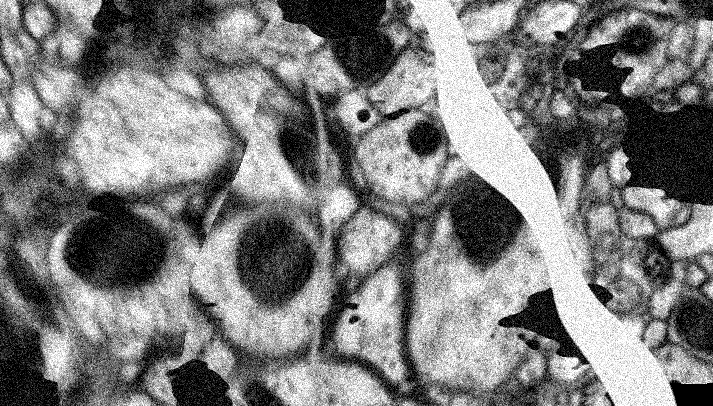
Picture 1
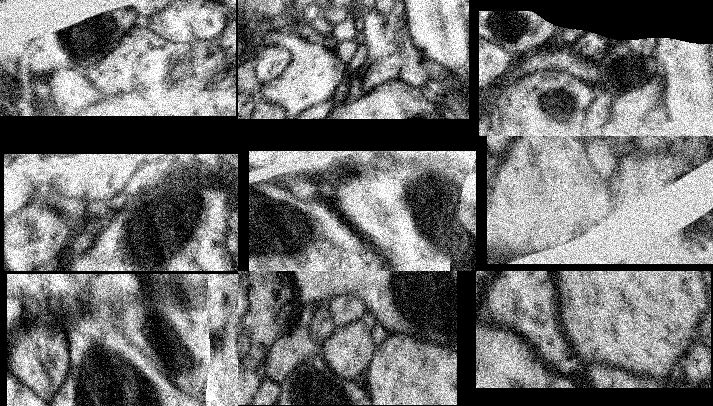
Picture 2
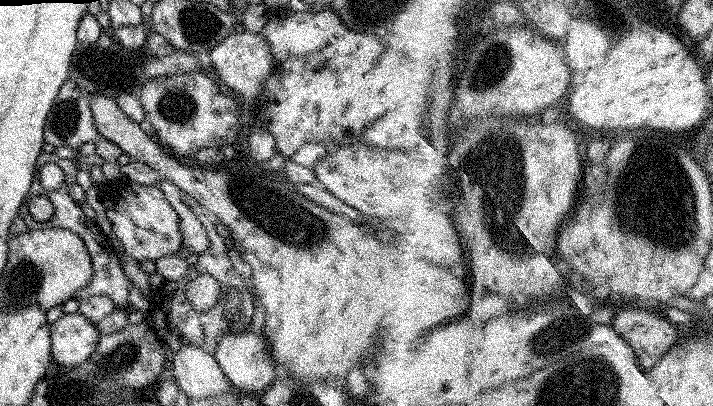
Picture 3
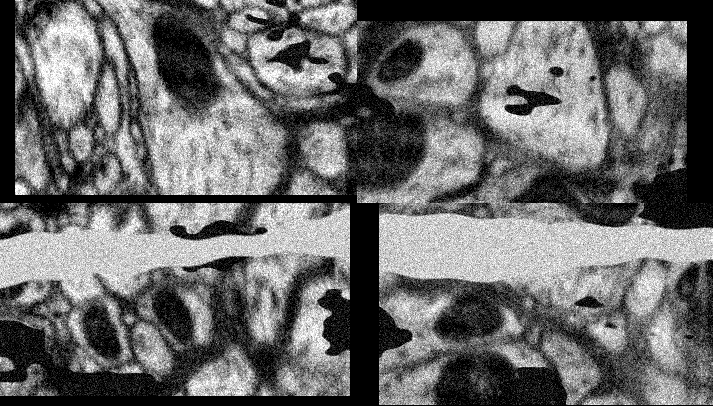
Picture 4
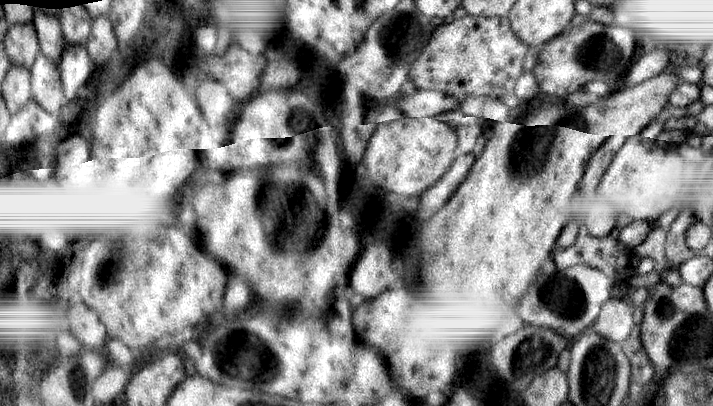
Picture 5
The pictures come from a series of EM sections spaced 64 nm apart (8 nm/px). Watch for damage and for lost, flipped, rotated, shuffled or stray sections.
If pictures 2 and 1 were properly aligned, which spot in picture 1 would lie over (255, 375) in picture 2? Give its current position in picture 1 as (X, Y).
(640, 315)

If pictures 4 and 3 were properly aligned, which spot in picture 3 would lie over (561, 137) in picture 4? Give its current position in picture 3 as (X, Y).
(659, 108)

